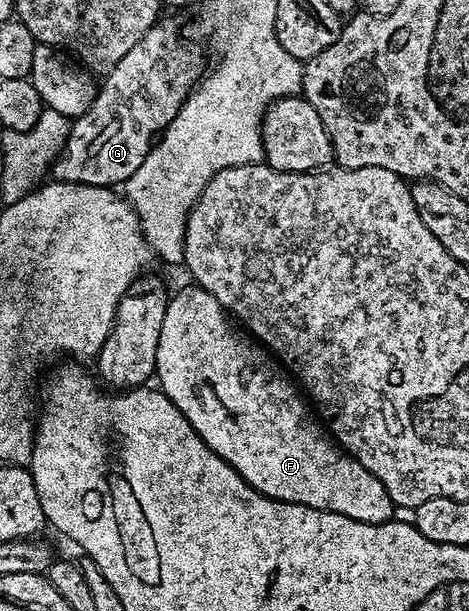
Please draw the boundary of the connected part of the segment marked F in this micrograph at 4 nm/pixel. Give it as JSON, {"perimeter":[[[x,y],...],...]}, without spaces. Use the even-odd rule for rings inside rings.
{"perimeter":[[[198,285],[190,286],[181,288],[176,295],[174,292],[167,300],[161,341],[157,341],[155,375],[159,379],[158,386],[167,394],[169,401],[185,413],[189,425],[193,425],[205,445],[233,465],[248,485],[271,499],[341,513],[362,523],[388,522],[397,508],[391,502],[385,485],[381,485],[365,465],[332,442],[328,432],[317,422],[300,388],[258,342],[252,341],[242,330],[235,331],[236,324],[223,310],[217,297]]]}

